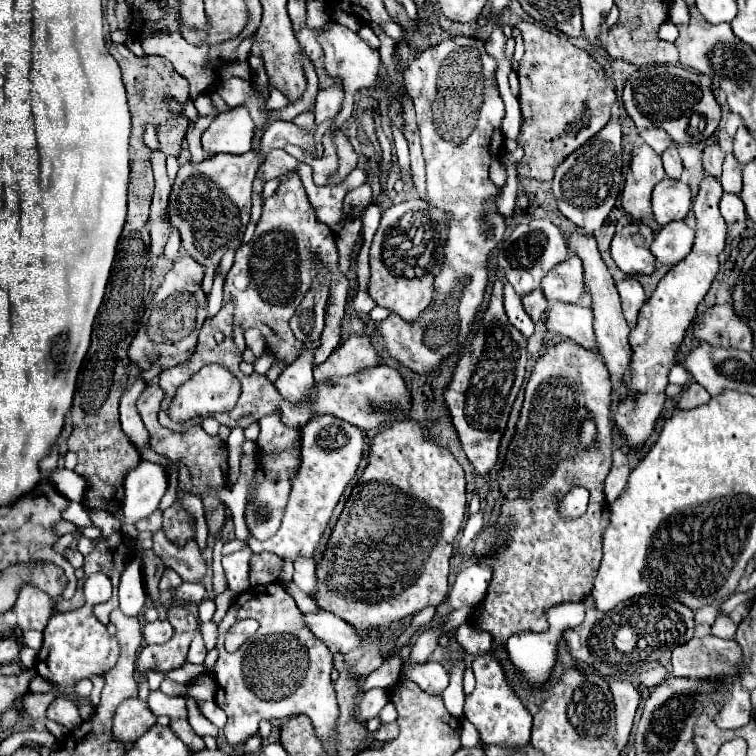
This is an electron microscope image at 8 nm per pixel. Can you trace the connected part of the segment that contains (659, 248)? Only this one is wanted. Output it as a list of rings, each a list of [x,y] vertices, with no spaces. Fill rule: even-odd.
[[[672,221],[656,233],[650,251],[660,265],[676,265],[690,253],[692,241],[694,231],[684,221]]]

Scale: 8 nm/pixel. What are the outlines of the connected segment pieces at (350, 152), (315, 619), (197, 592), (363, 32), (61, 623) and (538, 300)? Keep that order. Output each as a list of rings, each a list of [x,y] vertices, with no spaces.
[[[338,131],[338,133],[334,135],[334,141],[336,141],[336,147],[338,147],[340,167],[338,167],[336,175],[330,179],[330,185],[340,183],[340,181],[342,181],[342,179],[356,167],[356,153],[354,153],[354,149],[352,149],[348,137],[346,137],[342,131]]]
[[[316,611],[316,613],[304,613],[304,625],[310,627],[310,631],[326,643],[326,647],[332,653],[348,653],[350,649],[356,649],[362,645],[364,635],[360,635],[354,627],[348,627],[344,619],[328,613],[328,611]]]
[[[182,583],[174,593],[180,601],[200,603],[206,597],[206,587],[202,583]]]
[[[366,25],[362,26],[358,34],[364,41],[369,44],[371,48],[379,49],[380,40],[370,27]]]
[[[84,605],[80,609],[74,611],[64,611],[64,613],[54,613],[44,629],[44,643],[42,649],[38,651],[36,657],[36,671],[42,679],[50,681],[54,685],[54,689],[50,693],[26,693],[22,697],[22,705],[24,711],[32,717],[32,719],[44,719],[46,717],[46,707],[58,697],[58,695],[74,695],[72,687],[74,683],[78,683],[80,679],[92,677],[92,675],[106,675],[118,661],[120,657],[120,645],[116,641],[116,637],[112,637],[106,629],[106,625],[102,625],[94,613],[90,605]]]
[[[534,289],[532,293],[524,295],[524,297],[522,297],[522,305],[524,305],[526,313],[530,315],[530,319],[532,319],[534,323],[540,321],[540,317],[544,315],[544,311],[546,311],[546,307],[548,307],[548,303],[546,303],[546,299],[544,299],[544,293],[542,293],[540,289]]]

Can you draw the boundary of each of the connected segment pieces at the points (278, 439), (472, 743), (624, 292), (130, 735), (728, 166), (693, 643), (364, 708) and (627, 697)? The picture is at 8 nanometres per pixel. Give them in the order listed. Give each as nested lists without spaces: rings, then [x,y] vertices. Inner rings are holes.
[[[272,413],[268,417],[262,417],[258,421],[260,425],[260,437],[256,441],[258,451],[262,453],[280,453],[282,449],[290,449],[298,443],[298,431],[292,427],[286,427],[280,421],[280,413]]]
[[[462,719],[462,747],[482,747],[482,739],[468,719]]]
[[[628,277],[628,279],[622,279],[620,283],[616,283],[616,287],[618,287],[620,299],[622,299],[622,309],[624,309],[626,321],[628,323],[636,323],[638,311],[646,301],[642,285],[634,277]]]
[[[134,697],[134,699],[126,699],[116,709],[112,733],[114,733],[114,739],[128,743],[142,737],[154,723],[156,723],[156,715],[150,711],[148,703]]]
[[[728,153],[724,159],[724,171],[720,177],[720,185],[726,193],[738,195],[742,191],[742,165],[736,161],[732,153]]]
[[[714,635],[706,637],[692,637],[684,645],[678,645],[676,651],[672,651],[672,675],[676,677],[732,677],[734,667],[740,665],[740,649],[738,643],[732,643],[728,639],[718,639]]]
[[[370,689],[362,695],[358,703],[358,717],[362,723],[366,723],[370,717],[376,717],[382,707],[390,701],[390,693],[386,689]]]
[[[610,681],[608,685],[614,695],[614,705],[616,705],[616,747],[624,751],[630,729],[632,729],[632,719],[640,703],[640,693],[628,681]]]

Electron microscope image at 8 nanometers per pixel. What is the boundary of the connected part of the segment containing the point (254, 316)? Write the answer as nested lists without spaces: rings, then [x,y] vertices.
[[[290,171],[280,179],[276,193],[264,201],[264,211],[256,225],[256,233],[250,243],[242,245],[240,251],[236,251],[234,265],[228,271],[224,283],[224,301],[234,299],[236,307],[234,323],[240,323],[244,329],[258,327],[266,339],[268,349],[276,355],[276,361],[284,359],[286,363],[292,363],[292,359],[296,359],[296,353],[300,353],[300,347],[304,347],[304,343],[294,339],[288,321],[294,315],[294,309],[300,305],[304,291],[308,291],[312,285],[312,255],[316,251],[328,259],[328,275],[332,275],[332,305],[328,325],[324,329],[322,345],[316,351],[314,363],[320,365],[340,343],[340,321],[344,317],[348,281],[338,279],[338,251],[334,233],[324,223],[316,221],[316,213],[306,199],[298,173]]]

